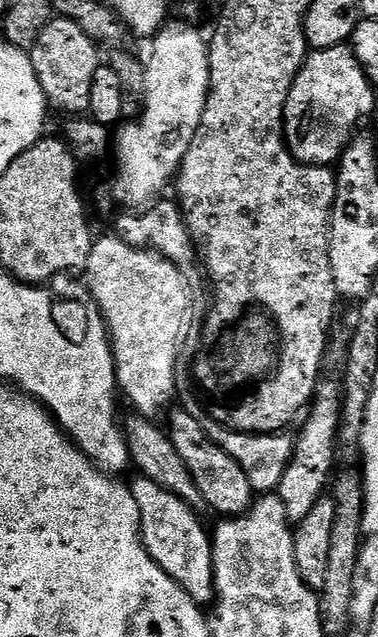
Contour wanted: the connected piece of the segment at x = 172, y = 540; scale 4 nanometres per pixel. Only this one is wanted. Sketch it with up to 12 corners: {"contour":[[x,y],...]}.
{"contour":[[139,475],[142,545],[200,606],[214,546],[199,513]]}

